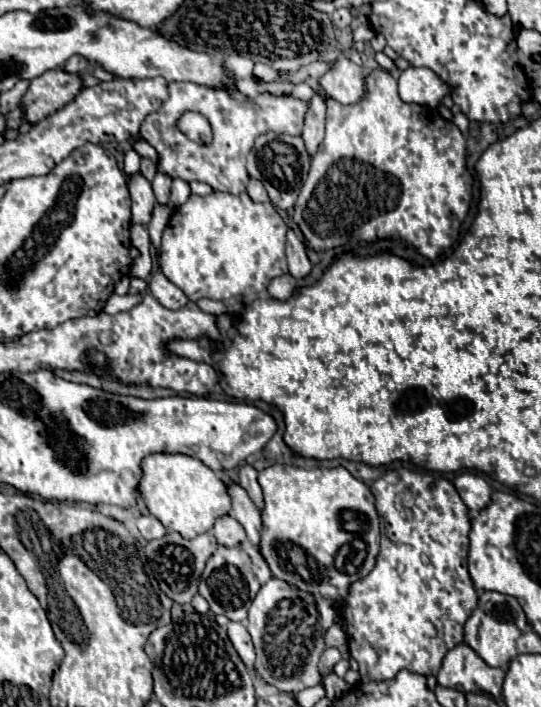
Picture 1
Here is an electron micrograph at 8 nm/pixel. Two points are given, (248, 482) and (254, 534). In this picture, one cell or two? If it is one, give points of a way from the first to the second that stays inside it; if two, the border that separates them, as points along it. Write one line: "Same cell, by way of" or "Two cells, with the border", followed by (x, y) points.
Two cells, with the border (239, 482), (240, 486), (248, 492), (254, 504), (261, 509)

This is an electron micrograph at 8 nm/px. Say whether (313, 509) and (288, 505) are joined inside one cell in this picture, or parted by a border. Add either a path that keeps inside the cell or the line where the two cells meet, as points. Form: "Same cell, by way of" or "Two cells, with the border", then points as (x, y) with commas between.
Same cell, by way of (300, 509)

